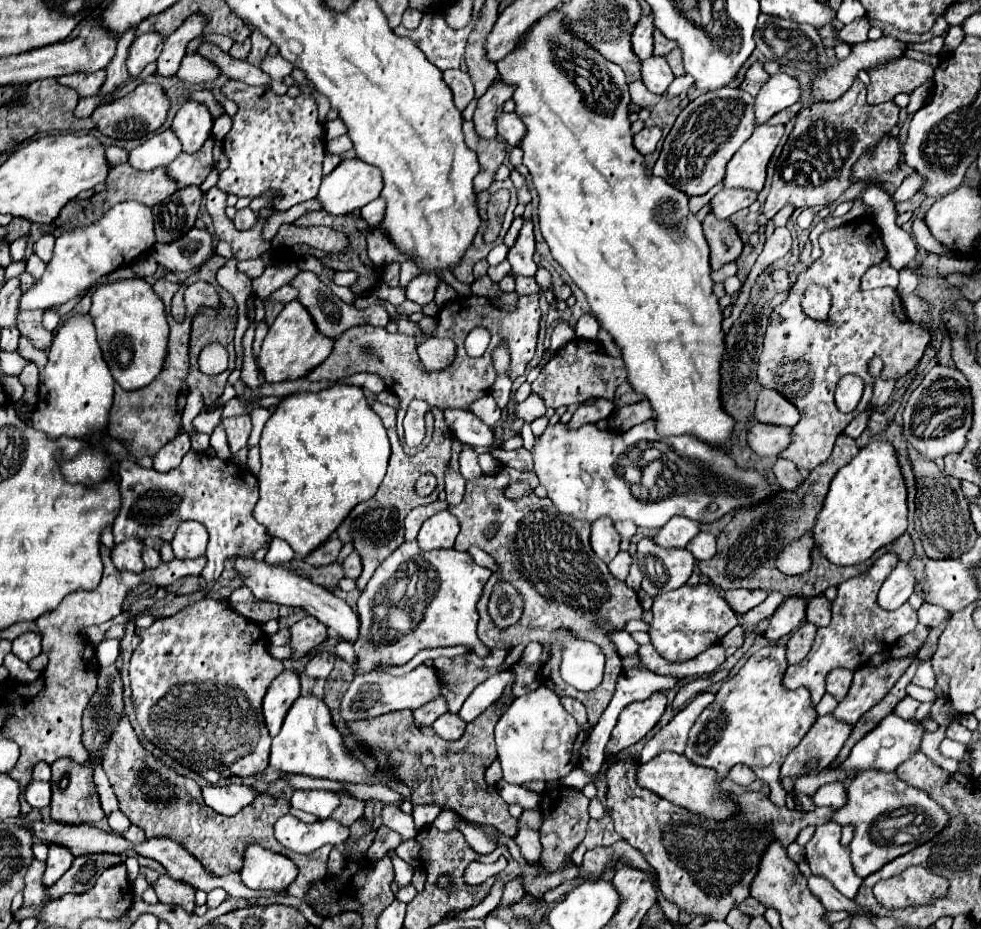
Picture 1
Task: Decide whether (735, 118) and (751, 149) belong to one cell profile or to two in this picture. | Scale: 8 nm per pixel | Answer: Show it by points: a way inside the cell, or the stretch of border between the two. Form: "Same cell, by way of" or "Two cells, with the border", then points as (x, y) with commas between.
Two cells, with the border (723, 181), (728, 162), (740, 149), (740, 146), (752, 136), (757, 125)

